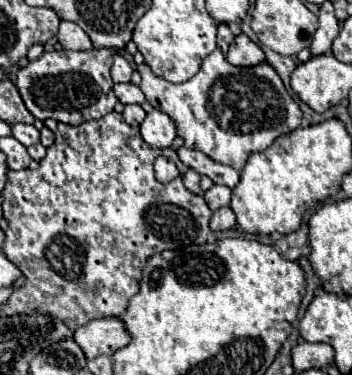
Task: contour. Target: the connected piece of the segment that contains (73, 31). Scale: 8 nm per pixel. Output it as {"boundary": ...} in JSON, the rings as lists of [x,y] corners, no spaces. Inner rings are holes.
{"boundary":[[[60,21],[60,31],[56,37],[64,49],[72,49],[72,51],[92,49],[92,41],[88,39],[88,35],[72,21]]]}

